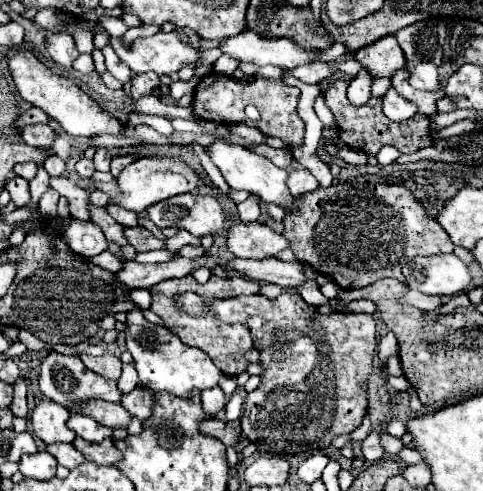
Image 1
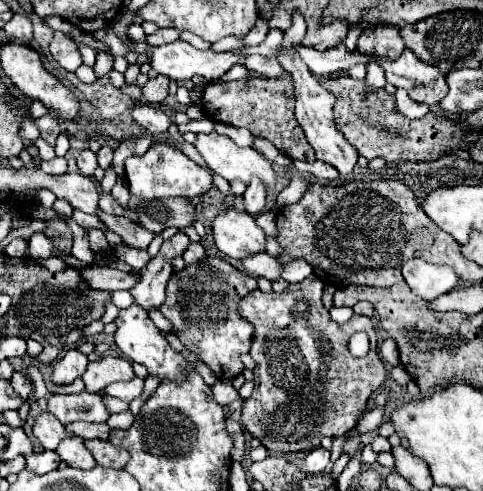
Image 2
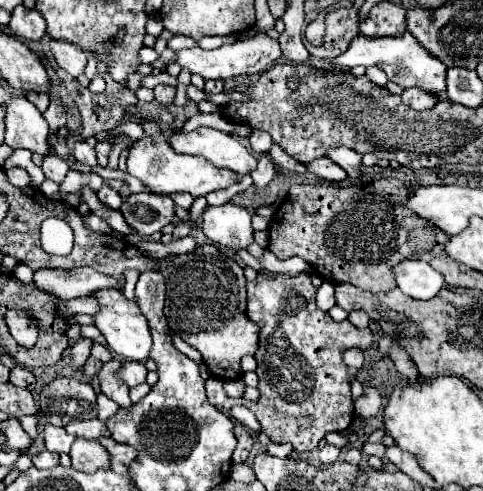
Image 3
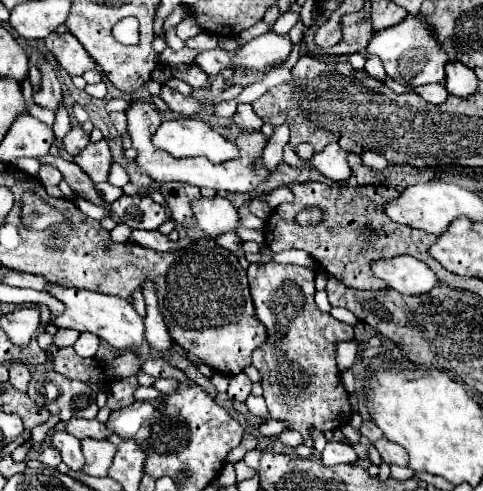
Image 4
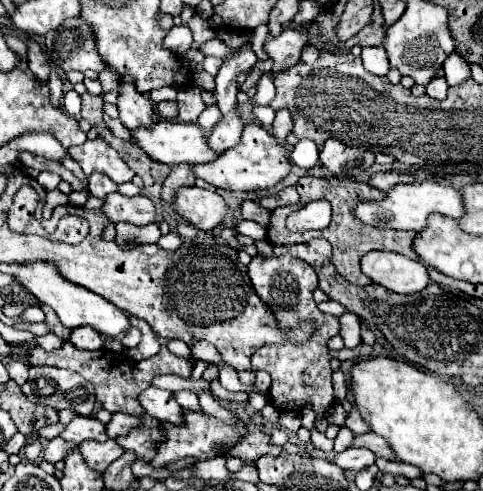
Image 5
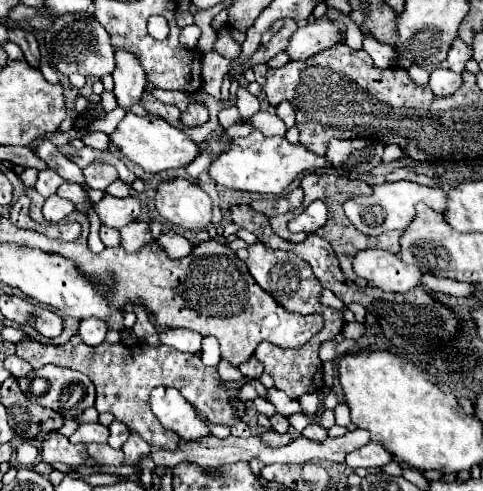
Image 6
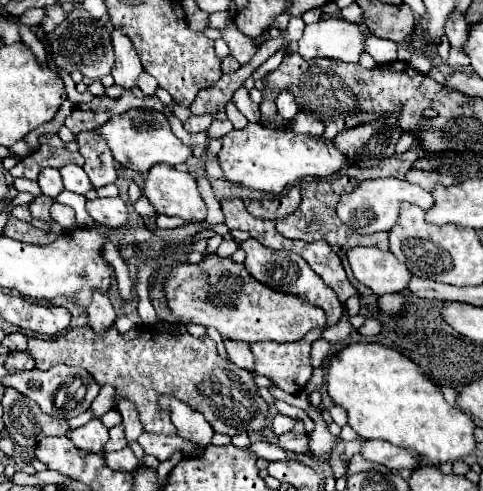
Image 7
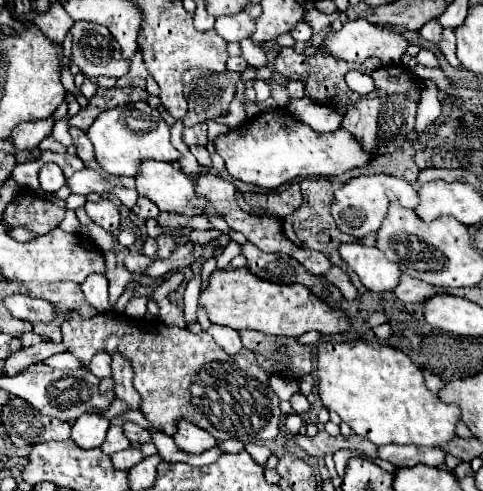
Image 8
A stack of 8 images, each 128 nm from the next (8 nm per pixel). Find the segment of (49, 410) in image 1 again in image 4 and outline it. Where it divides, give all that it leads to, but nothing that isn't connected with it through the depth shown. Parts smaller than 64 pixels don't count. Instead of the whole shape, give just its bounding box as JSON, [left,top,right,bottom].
[52,432,84,472]

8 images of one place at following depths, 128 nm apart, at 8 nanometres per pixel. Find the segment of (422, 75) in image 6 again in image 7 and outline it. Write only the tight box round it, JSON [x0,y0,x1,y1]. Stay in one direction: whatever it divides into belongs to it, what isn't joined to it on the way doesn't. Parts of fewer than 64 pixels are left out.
[409,54,432,75]

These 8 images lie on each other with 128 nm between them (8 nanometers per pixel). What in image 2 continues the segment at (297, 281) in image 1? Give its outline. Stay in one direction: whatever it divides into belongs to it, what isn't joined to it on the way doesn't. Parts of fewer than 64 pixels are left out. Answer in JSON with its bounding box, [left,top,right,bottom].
[242,252,282,280]

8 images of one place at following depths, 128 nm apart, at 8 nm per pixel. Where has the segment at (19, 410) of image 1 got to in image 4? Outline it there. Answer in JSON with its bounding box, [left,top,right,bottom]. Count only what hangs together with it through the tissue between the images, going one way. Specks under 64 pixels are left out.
[10,362,30,392]

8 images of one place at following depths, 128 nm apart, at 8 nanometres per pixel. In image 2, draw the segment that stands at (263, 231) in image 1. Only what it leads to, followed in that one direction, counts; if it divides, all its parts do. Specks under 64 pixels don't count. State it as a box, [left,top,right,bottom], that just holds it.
[212,208,266,260]

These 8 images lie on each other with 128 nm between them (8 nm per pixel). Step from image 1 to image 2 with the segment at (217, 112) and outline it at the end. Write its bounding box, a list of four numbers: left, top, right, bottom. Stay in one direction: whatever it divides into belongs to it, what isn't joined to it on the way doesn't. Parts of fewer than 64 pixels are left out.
[202,72,314,162]

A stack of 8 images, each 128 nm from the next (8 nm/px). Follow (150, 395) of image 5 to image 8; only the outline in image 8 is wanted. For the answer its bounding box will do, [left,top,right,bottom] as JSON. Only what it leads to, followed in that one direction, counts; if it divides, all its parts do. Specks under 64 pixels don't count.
[172,420,216,454]

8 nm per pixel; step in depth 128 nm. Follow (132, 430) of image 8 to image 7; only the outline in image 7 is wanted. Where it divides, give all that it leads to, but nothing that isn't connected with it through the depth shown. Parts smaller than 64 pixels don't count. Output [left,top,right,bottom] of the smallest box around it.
[136,432,200,462]

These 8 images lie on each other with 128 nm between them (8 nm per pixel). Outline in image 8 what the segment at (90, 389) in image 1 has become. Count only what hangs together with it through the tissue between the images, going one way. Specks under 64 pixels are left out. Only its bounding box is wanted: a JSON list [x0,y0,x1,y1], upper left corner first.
[82,274,108,312]

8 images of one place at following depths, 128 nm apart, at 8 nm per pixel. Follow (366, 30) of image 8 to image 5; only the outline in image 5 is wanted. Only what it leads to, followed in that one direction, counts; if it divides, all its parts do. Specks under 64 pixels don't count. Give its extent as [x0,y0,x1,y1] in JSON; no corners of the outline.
[266,28,310,70]

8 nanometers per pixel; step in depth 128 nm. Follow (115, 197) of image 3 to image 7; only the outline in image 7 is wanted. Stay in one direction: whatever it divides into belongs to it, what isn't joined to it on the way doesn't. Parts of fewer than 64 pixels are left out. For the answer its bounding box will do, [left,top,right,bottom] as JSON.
[76,130,116,188]

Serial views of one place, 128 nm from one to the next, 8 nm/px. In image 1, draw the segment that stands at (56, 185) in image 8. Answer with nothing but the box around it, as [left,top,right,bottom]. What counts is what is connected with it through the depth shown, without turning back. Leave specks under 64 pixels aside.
[44,154,66,176]

